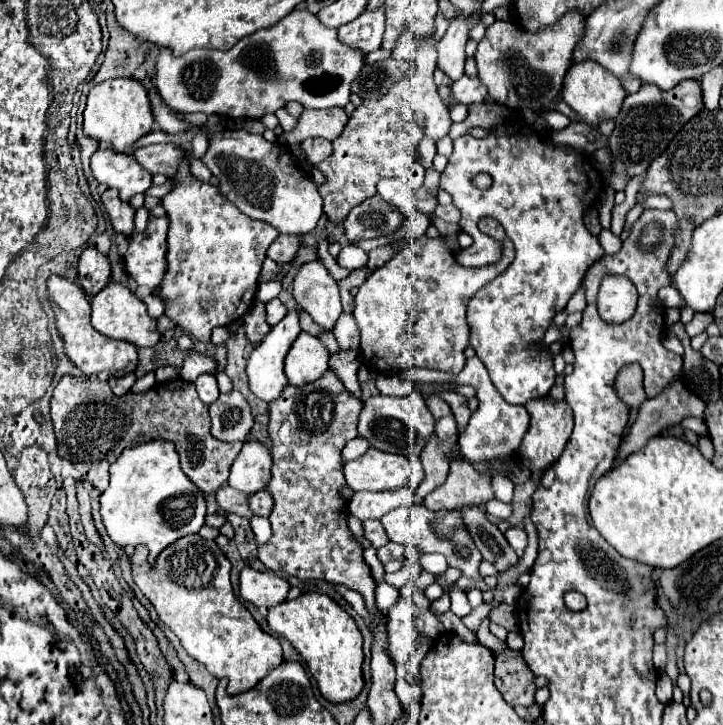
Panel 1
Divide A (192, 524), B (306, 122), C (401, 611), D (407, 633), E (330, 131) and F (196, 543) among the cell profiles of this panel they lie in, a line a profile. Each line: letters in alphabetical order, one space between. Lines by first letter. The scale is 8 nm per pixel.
A
B E
C D
F

